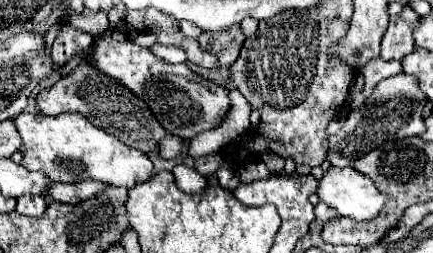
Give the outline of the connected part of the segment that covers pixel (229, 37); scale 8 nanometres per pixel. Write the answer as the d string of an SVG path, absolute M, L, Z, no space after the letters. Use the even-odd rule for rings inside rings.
M239 25L227 31L215 31L215 33L203 31L199 35L199 47L213 53L219 59L221 67L231 67L231 63L235 63L243 47L243 41L245 41L245 35Z

